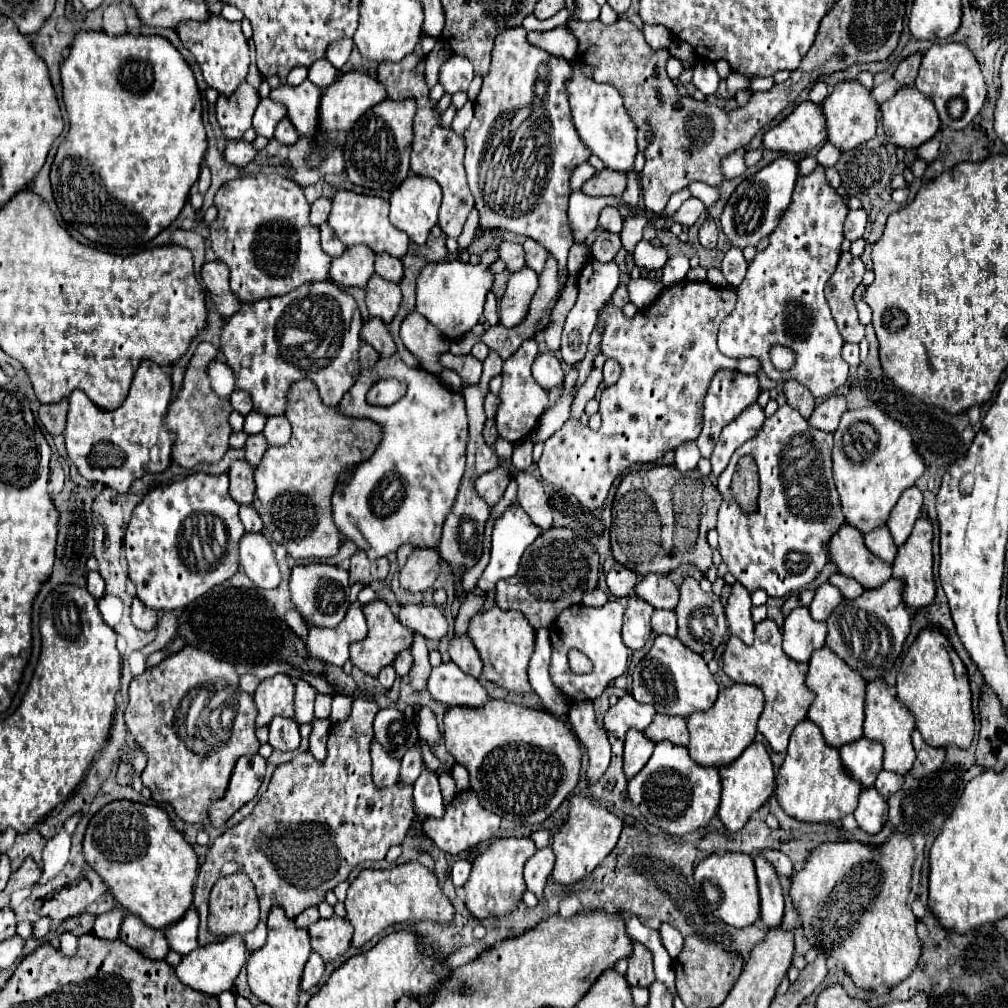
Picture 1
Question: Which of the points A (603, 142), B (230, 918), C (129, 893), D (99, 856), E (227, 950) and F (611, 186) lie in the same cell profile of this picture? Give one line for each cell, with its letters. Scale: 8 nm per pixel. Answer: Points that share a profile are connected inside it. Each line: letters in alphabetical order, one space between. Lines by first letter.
A
B
C D
E
F

